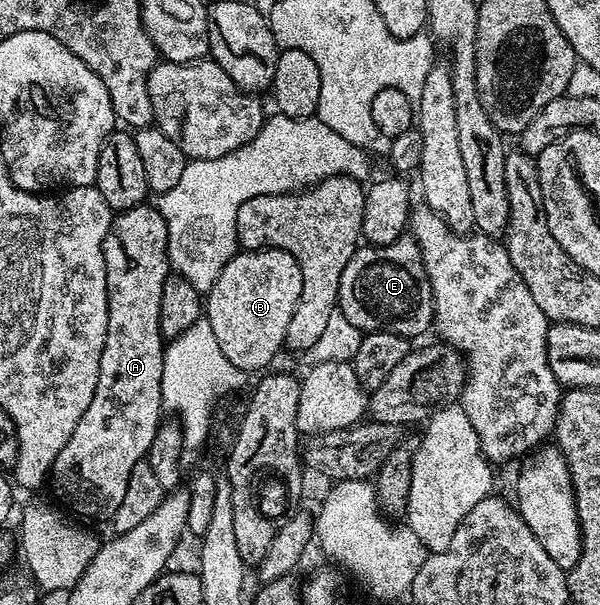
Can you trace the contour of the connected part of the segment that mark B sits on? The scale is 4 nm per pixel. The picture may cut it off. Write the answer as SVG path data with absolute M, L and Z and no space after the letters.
M267 248L244 250L218 272L218 280L208 289L202 310L210 328L214 328L222 356L239 370L263 371L268 368L263 366L270 365L276 353L285 349L286 327L290 316L294 316L298 296L302 296L302 268L290 252Z

